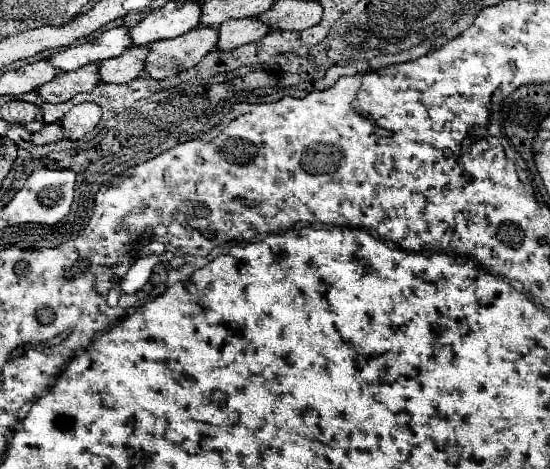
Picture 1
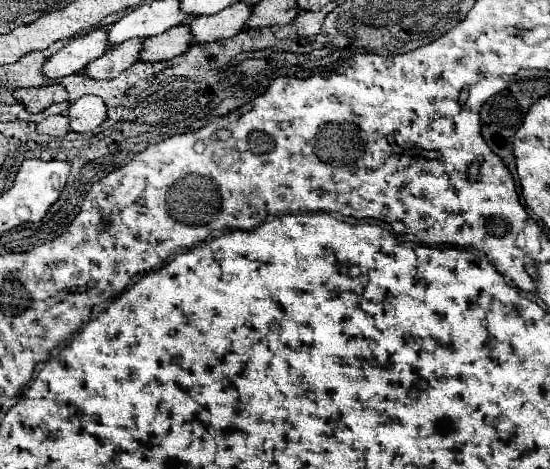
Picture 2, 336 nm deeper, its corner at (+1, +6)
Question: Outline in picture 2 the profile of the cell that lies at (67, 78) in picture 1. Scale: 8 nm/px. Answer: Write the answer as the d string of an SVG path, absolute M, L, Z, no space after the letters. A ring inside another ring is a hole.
M128 40L114 48L108 48L104 56L90 62L84 68L84 74L90 80L106 80L116 78L122 70L130 68L138 60L138 52L142 50L142 40Z

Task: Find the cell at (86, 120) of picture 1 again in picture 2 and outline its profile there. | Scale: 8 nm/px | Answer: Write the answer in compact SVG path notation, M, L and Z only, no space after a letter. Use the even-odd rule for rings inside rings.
M86 94L70 104L68 118L74 132L90 132L106 120L106 106L98 96Z

